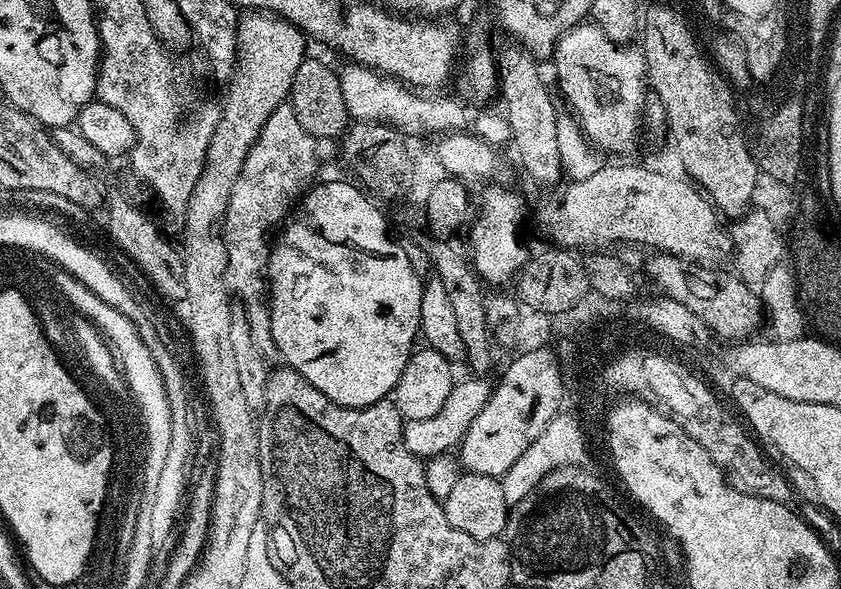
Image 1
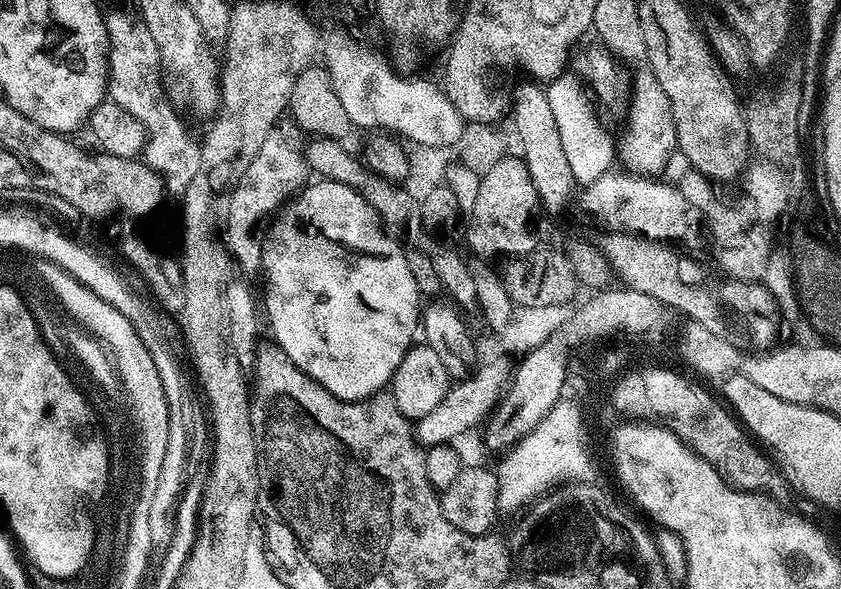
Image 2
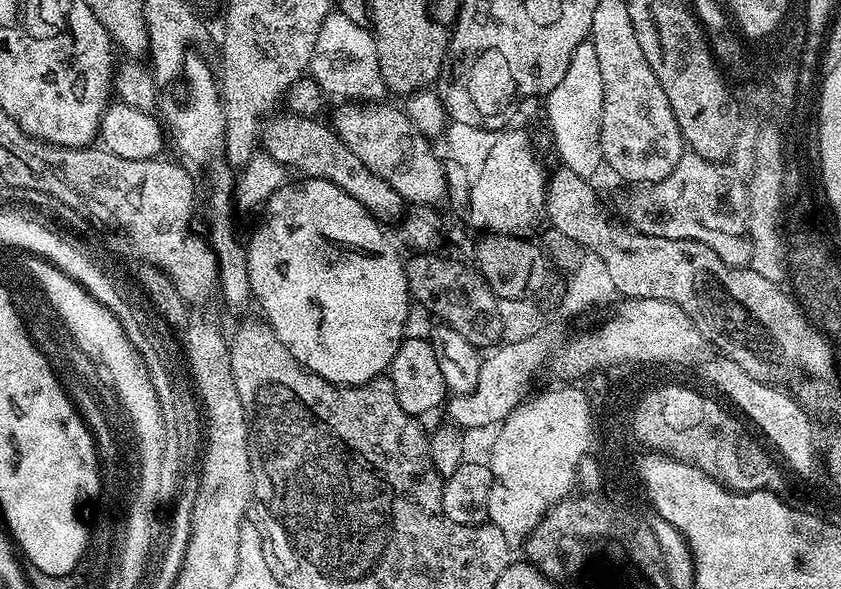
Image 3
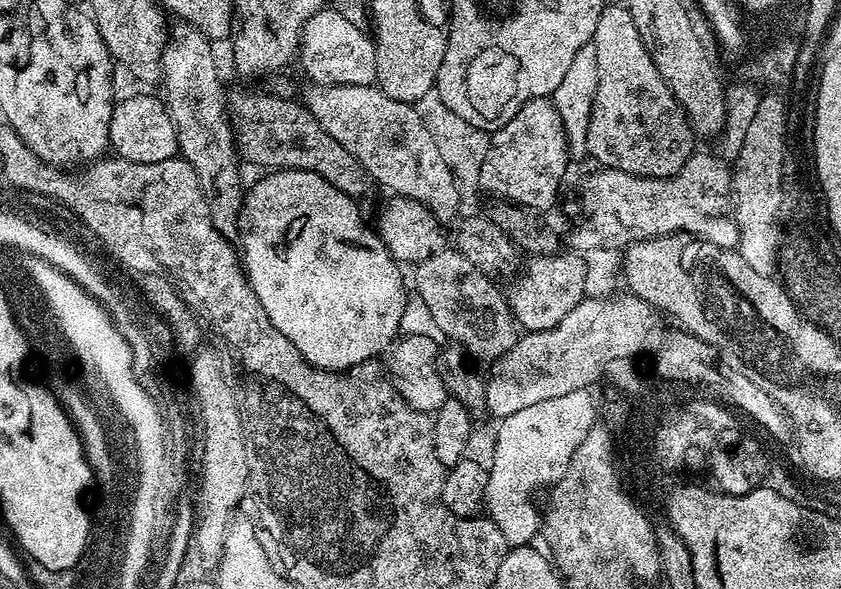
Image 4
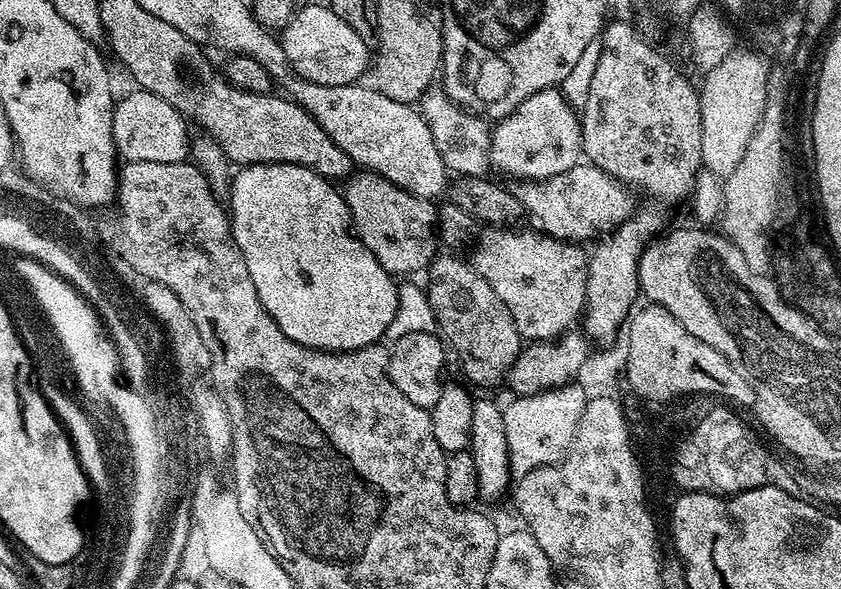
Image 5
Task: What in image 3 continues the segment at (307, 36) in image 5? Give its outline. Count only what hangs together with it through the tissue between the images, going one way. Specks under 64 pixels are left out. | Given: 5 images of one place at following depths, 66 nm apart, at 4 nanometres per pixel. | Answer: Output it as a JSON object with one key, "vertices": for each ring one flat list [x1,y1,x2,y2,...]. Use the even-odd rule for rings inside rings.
{"vertices":[[333,10,324,19,324,25,320,27,320,33,314,46,314,54,310,65,310,76,316,80,317,85,324,94,329,97,337,96,340,102,380,102,385,99,386,89,384,79,378,66,378,50,376,49,376,37,363,24,350,22,346,14,339,10]]}

